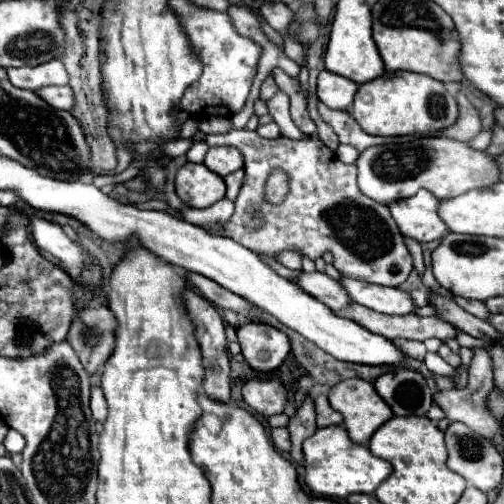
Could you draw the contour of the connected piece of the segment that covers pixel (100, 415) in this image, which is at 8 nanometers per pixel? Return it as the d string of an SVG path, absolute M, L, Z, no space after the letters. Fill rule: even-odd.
M93 387L91 389L91 411L93 411L93 419L103 423L107 419L107 401L103 397L101 387Z

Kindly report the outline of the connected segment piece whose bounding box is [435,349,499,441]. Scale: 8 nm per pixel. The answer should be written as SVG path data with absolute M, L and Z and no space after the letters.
M473 349L475 357L473 357L473 367L477 367L477 379L475 379L475 387L471 387L471 383L465 389L449 389L445 395L437 393L435 401L439 407L443 407L445 415L449 421L461 421L467 427L471 427L475 433L479 433L485 439L495 441L497 433L499 433L499 421L493 417L493 413L487 409L487 395L493 389L493 371L491 371L491 357L485 349Z

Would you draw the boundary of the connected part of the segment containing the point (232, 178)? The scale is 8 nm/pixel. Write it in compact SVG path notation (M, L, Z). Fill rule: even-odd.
M243 169L227 175L227 177L225 177L225 183L227 183L227 195L225 195L225 197L227 197L229 201L233 201L233 199L237 197L239 189L241 189L241 183L243 183Z

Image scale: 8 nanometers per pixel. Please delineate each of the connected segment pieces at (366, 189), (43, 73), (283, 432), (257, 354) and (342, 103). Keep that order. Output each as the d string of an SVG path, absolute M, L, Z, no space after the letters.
M419 137L407 143L389 143L389 145L377 145L371 149L365 149L357 161L355 161L359 175L357 175L357 185L359 189L371 197L373 201L381 203L381 205L391 205L395 201L413 197L417 193L417 189L429 189L431 193L435 193L435 197L439 199L451 199L457 195L463 195L471 189L485 189L491 187L495 181L499 181L499 167L495 165L495 159L485 155L483 151L475 151L471 149L467 143L461 141L451 141L447 137Z
M51 59L37 67L9 67L9 81L19 89L39 89L45 85L67 85L69 75L59 59Z
M277 427L277 429L271 429L271 439L275 443L275 447L283 453L287 453L291 449L291 441L289 441L289 431L285 427Z
M249 321L241 325L237 329L237 339L245 361L261 373L275 371L291 351L289 337L265 323Z
M323 69L317 79L317 95L321 103L325 103L331 109L339 109L339 111L349 109L357 93L357 87L359 85L355 81L347 81L345 77L331 73L327 69Z

